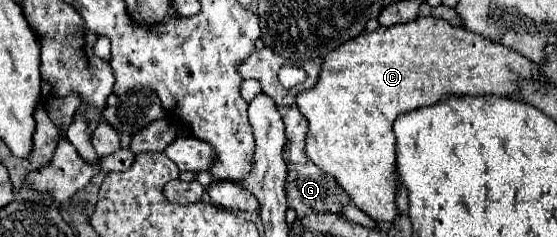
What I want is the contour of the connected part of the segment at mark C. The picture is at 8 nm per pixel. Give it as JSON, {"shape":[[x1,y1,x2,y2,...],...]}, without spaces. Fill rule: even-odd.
{"shape":[[417,17,407,23,391,27,377,27,373,33,363,33,347,43,339,45,337,51,327,53,321,63,319,81,315,87,297,95,297,107,309,121,309,133,305,151,307,157,337,179,339,187,349,195,351,203,367,213,375,221,393,221,397,215,395,189,399,177,395,173,395,135,393,121,407,111,423,105,433,105,447,95,519,95,517,79,529,79,541,75,535,65,513,49,493,43,477,33,463,27,453,27,445,19]]}

